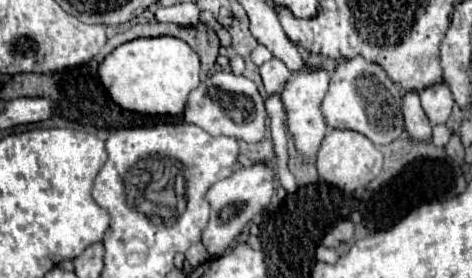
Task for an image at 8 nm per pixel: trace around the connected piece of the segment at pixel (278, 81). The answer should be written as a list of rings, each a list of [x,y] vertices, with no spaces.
[[[277,58],[265,62],[261,66],[261,78],[263,78],[263,86],[265,92],[271,94],[279,94],[287,82],[287,78],[291,76],[291,72],[287,70],[287,66],[283,66],[283,62],[279,62]]]

